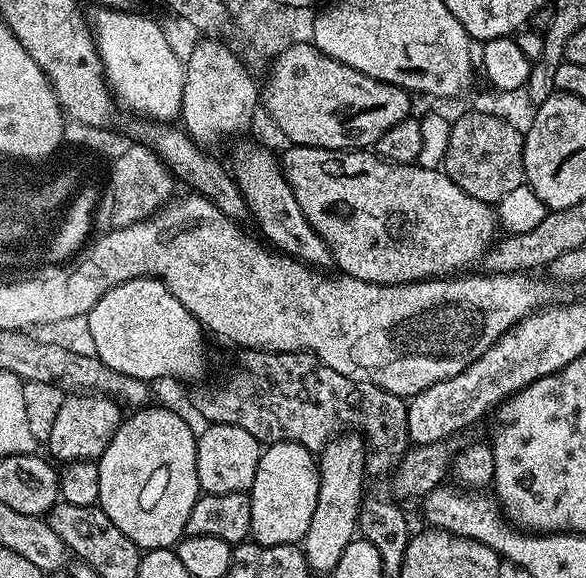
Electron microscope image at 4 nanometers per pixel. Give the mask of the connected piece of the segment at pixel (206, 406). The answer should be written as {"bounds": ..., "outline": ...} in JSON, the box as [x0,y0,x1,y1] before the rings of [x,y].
{"bounds":[192,349,408,478],"outline":[[[240,349],[232,370],[217,385],[195,386],[192,405],[213,425],[233,425],[250,431],[254,439],[262,443],[289,441],[302,447],[319,451],[327,447],[337,435],[355,431],[363,437],[366,446],[364,472],[369,478],[384,477],[395,473],[401,457],[408,452],[408,407],[405,398],[394,395],[377,385],[355,381],[346,375],[338,375],[334,367],[318,360],[313,353],[294,351],[270,351],[269,349]]]}

